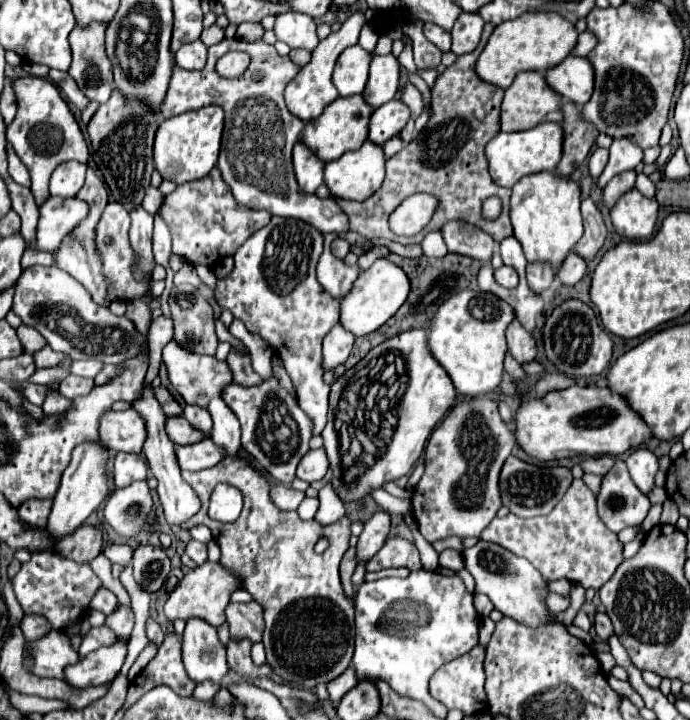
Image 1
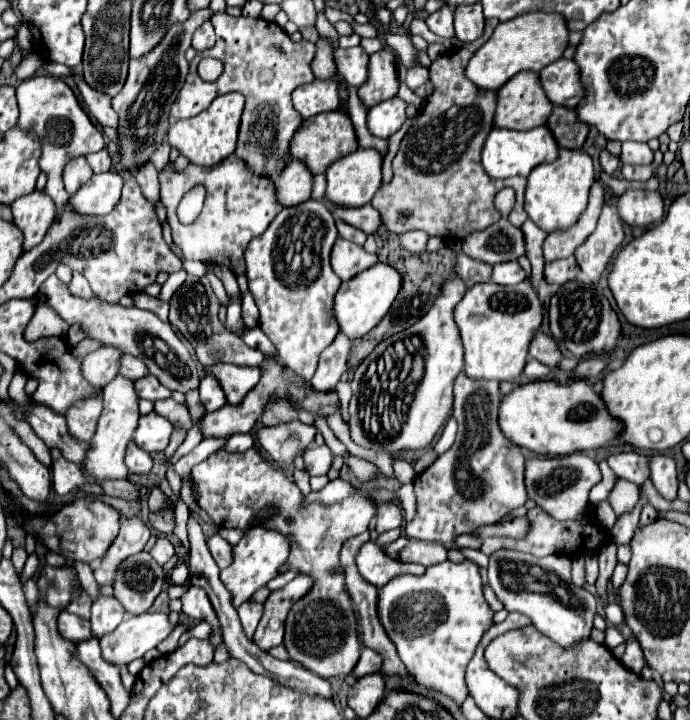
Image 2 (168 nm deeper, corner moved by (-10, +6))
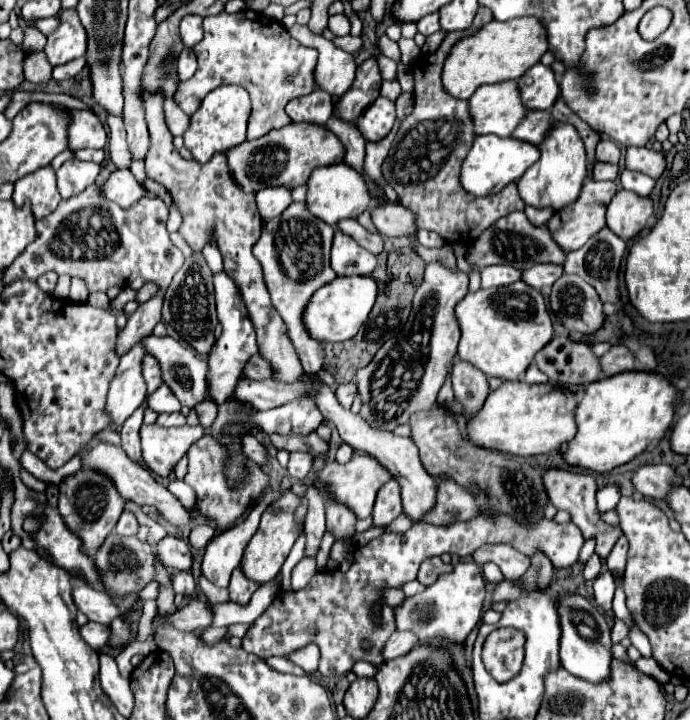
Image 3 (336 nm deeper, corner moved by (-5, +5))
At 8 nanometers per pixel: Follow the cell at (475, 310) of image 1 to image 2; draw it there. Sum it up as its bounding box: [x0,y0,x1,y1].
[455,282,541,380]

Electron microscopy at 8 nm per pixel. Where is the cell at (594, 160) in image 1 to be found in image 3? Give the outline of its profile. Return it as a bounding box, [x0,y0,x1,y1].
[592,163,618,181]

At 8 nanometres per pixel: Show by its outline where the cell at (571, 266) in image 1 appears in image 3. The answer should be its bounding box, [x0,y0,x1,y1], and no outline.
[522,265,564,289]

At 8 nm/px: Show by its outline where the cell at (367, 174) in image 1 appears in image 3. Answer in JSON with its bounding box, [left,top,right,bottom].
[306,163,370,225]

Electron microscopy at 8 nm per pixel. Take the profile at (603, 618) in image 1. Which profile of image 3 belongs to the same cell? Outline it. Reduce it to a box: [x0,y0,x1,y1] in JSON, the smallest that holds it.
[542,471,622,559]

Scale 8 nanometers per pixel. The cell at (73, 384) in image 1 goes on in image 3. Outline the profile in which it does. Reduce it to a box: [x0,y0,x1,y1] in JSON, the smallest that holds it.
[116,289,164,355]

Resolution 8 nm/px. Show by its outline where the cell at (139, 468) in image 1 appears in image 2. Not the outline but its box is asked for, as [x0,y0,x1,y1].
[125,442,153,476]

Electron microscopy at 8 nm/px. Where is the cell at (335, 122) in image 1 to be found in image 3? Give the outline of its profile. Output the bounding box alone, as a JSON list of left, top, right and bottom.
[228,123,342,193]

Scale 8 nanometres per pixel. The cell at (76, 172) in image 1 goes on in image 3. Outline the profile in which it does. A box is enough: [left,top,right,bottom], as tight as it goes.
[58,159,100,199]

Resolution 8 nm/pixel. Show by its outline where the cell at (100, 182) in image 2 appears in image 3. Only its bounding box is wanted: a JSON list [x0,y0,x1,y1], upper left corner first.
[102,169,146,209]

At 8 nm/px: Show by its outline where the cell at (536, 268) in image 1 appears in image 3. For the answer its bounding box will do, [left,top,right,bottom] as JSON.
[548,181,618,251]

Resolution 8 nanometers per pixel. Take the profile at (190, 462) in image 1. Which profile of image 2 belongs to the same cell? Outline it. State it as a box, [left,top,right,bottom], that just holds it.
[223,434,255,452]

